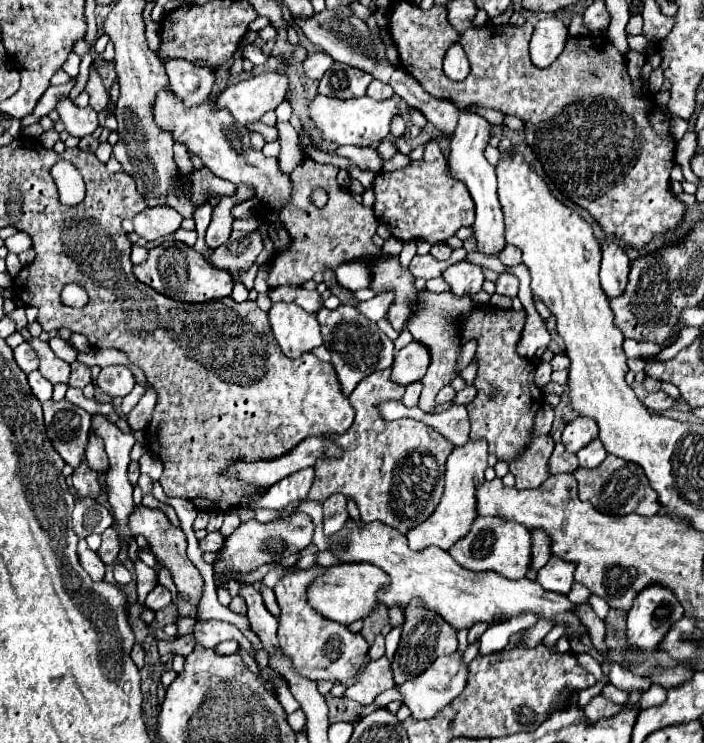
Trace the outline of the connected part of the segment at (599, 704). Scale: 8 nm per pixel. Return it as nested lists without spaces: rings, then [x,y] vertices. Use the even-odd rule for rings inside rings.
[[[597,695],[593,697],[583,709],[585,709],[585,717],[589,723],[597,723],[601,717],[612,717],[625,708],[623,704],[615,704],[611,699]]]

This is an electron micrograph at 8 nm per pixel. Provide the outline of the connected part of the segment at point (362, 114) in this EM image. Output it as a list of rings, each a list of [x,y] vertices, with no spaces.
[[[317,95],[309,103],[311,119],[315,121],[317,129],[321,131],[323,139],[333,141],[337,145],[359,145],[367,147],[371,143],[379,143],[391,133],[391,121],[395,115],[399,115],[399,107],[393,99],[375,101],[371,97],[357,97],[357,99],[333,99],[333,97],[321,97]]]

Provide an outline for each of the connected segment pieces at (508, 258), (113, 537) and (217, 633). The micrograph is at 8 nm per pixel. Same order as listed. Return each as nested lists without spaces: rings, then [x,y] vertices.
[[[507,245],[505,247],[505,253],[501,253],[501,263],[507,265],[507,267],[513,267],[513,265],[519,265],[521,263],[521,251],[513,245]]]
[[[109,527],[109,529],[103,531],[101,539],[103,539],[103,543],[101,543],[97,555],[101,557],[101,561],[103,561],[105,565],[113,565],[115,559],[117,559],[117,553],[119,553],[119,549],[121,549],[119,537],[117,537],[117,533],[113,533],[113,527]]]
[[[203,621],[203,623],[197,623],[197,627],[195,627],[195,639],[205,649],[207,647],[215,647],[217,643],[221,643],[225,639],[237,639],[239,647],[243,651],[247,651],[255,659],[255,651],[253,651],[251,641],[235,625],[231,625],[231,623],[225,623],[225,621]]]

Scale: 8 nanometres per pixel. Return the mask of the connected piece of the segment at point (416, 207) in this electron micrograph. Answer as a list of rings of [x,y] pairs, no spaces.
[[[435,141],[425,145],[425,153],[419,161],[413,161],[411,165],[393,173],[377,173],[373,191],[377,197],[373,205],[377,219],[387,223],[393,237],[399,241],[425,239],[435,245],[453,237],[457,229],[471,227],[475,221],[473,199],[461,181],[453,181],[453,177],[445,173],[445,157]]]

